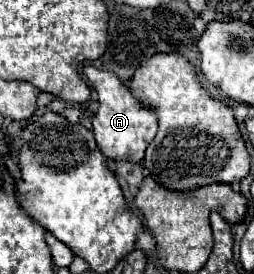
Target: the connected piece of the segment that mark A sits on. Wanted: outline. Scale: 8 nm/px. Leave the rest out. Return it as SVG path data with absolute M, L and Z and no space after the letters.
M84 66L84 76L96 88L98 102L100 102L100 110L94 114L94 120L92 120L98 148L106 158L112 158L112 160L140 162L144 158L148 144L156 136L156 130L158 130L156 114L152 112L152 108L146 108L136 96L132 96L130 88L122 84L122 80L116 78L116 74L112 74L110 70Z

